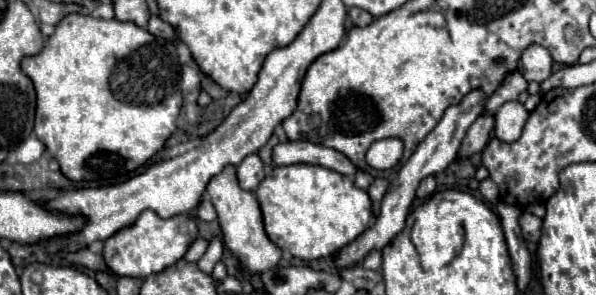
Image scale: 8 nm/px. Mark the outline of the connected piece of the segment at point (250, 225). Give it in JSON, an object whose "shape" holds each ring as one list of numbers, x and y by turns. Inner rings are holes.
{"shape":[[226,166,218,176,214,176,208,184,208,194,217,212,220,228,222,228,223,243,240,262,240,266,248,270,250,274,262,274,264,270,274,268,282,258,282,250,274,246,270,238,264,234,262,212,260,212,258,200,254,198,252,192,246,192,238,186,236,168]]}

